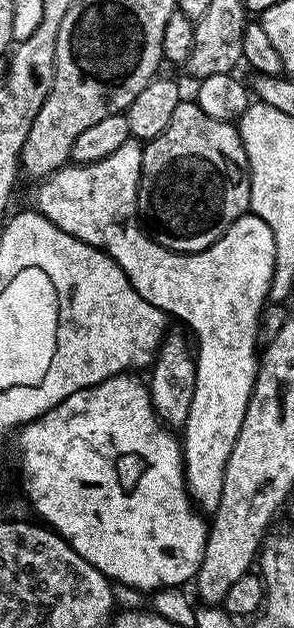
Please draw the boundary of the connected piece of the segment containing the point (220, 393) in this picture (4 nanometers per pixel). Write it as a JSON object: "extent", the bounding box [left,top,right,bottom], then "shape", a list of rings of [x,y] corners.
{"extent":[34,137,274,513],"shape":[[[129,137],[124,144],[118,146],[118,149],[116,149],[114,153],[110,153],[102,160],[94,161],[93,163],[65,165],[61,167],[59,171],[53,171],[51,175],[47,176],[47,178],[37,186],[41,187],[36,191],[36,204],[34,204],[34,207],[36,211],[44,215],[45,218],[50,220],[54,225],[58,225],[58,229],[70,233],[75,239],[82,241],[86,245],[97,247],[99,251],[105,251],[122,269],[122,273],[126,273],[130,285],[143,299],[150,301],[150,305],[154,305],[158,310],[167,313],[173,320],[181,319],[181,321],[185,323],[183,326],[194,336],[196,388],[194,389],[194,401],[190,401],[190,417],[186,417],[182,428],[184,481],[193,504],[195,504],[201,512],[211,513],[218,509],[218,501],[222,497],[226,461],[234,449],[234,441],[238,441],[238,429],[242,429],[242,421],[246,417],[248,402],[250,401],[252,390],[256,384],[256,368],[258,366],[258,343],[256,347],[256,334],[260,331],[260,314],[264,311],[264,302],[267,304],[272,294],[272,278],[274,277],[274,233],[270,233],[270,225],[266,225],[266,221],[262,221],[262,217],[245,213],[242,217],[238,217],[238,221],[234,221],[234,225],[230,225],[230,229],[226,229],[226,233],[222,233],[222,237],[218,237],[218,241],[214,241],[214,245],[210,245],[206,249],[193,251],[191,253],[177,253],[166,249],[161,243],[157,243],[155,238],[149,237],[146,234],[141,220],[137,218],[136,190],[140,184],[140,170],[142,169],[143,156],[143,146],[141,146],[137,140]]]}

